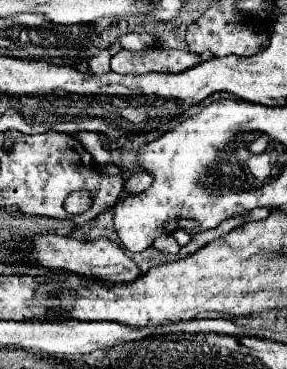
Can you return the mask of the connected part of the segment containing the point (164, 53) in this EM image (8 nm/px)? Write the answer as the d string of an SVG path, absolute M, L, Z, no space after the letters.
M155 46L141 51L121 49L111 58L111 70L119 74L145 74L145 72L183 72L199 64L193 52L160 49Z

